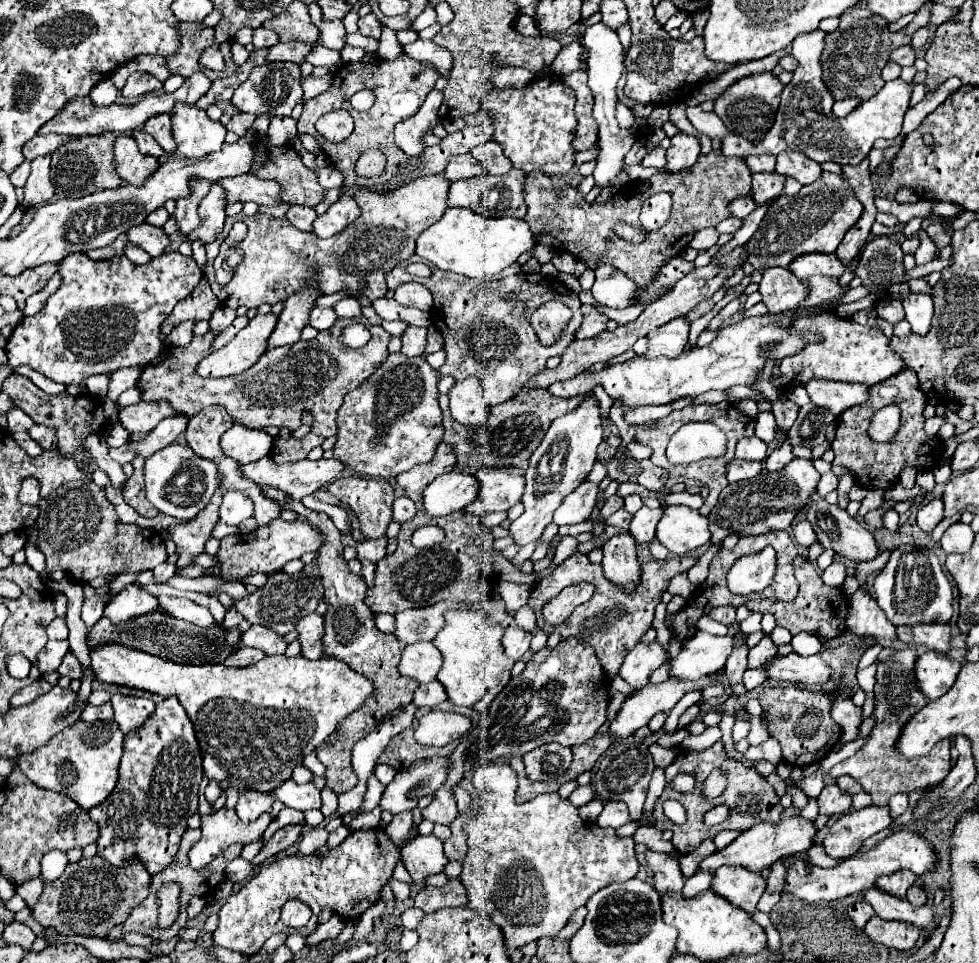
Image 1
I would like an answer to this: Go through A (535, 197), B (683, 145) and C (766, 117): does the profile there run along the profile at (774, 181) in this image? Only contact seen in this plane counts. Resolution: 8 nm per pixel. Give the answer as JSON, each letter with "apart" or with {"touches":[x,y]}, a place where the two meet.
{"A":{"touches":[751,184]},"B":"apart","C":"apart"}

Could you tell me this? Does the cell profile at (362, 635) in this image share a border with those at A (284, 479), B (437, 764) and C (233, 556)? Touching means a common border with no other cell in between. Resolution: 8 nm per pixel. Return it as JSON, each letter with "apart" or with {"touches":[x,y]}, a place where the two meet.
{"A":{"touches":[294,499]},"B":"apart","C":{"touches":[317,529]}}

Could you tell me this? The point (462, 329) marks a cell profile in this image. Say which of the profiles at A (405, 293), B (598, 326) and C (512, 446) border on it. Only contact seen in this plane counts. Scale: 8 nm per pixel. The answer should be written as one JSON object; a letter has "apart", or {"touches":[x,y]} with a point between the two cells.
{"A":{"touches":[431,295]},"B":{"touches":[581,322]},"C":{"touches":[505,401]}}

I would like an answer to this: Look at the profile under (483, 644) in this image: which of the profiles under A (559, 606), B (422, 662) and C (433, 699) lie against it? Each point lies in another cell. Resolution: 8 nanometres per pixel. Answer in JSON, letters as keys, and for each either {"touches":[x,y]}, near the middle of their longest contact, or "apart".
{"A":"apart","B":{"touches":[440,656]},"C":{"touches":[443,688]}}

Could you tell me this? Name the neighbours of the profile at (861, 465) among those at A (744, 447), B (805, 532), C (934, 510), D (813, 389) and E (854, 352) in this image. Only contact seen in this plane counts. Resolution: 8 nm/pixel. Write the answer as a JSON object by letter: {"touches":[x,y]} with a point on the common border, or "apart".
{"A":"apart","B":"apart","C":"apart","D":{"touches":[857,404]},"E":{"touches":[889,378]}}

